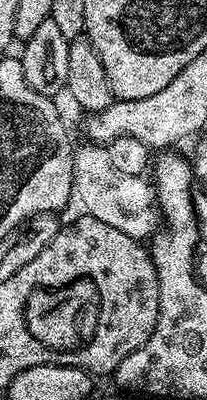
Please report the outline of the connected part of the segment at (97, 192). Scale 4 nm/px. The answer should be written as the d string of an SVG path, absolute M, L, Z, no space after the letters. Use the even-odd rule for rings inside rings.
M86 145L79 151L74 151L71 163L73 194L77 202L79 198L80 204L83 205L82 213L88 218L96 218L120 232L125 232L125 236L140 240L150 239L161 222L152 183L148 179L146 182L146 177L126 175L116 170L109 160L106 145Z

